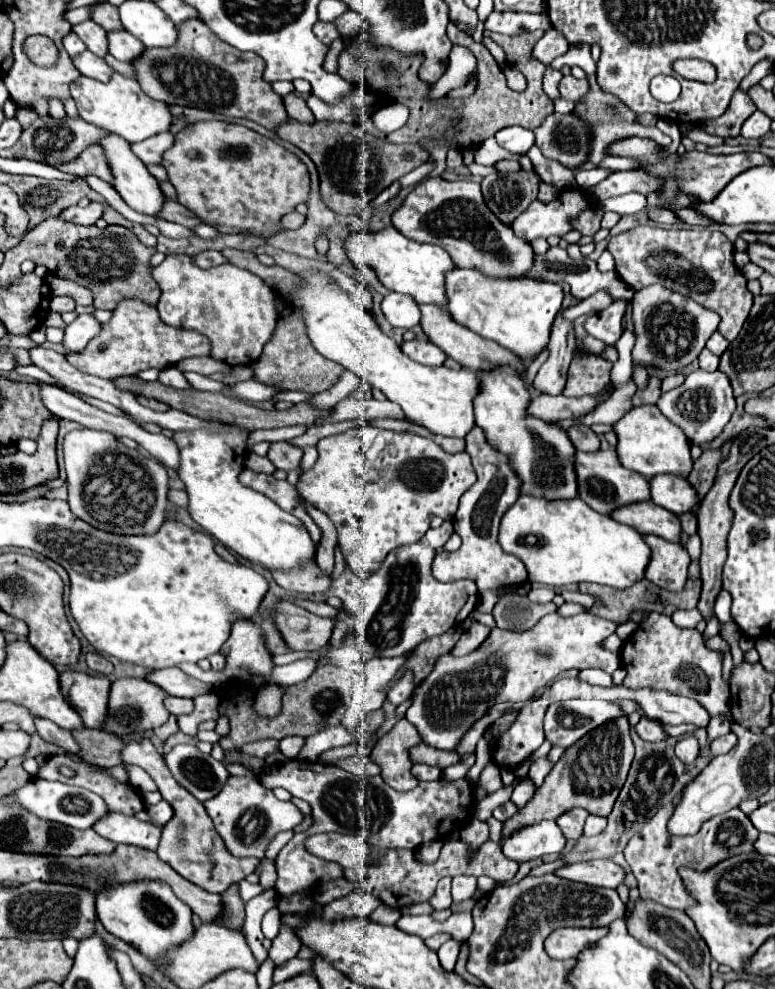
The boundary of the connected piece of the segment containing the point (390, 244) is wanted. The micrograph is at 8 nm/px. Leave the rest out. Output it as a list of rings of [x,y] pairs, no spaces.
[[[385,227],[377,233],[371,231],[353,231],[345,241],[347,259],[359,271],[375,271],[377,279],[389,289],[397,293],[411,295],[419,303],[437,303],[445,309],[445,285],[443,273],[453,269],[451,257],[439,245],[417,243],[401,235],[395,227]]]

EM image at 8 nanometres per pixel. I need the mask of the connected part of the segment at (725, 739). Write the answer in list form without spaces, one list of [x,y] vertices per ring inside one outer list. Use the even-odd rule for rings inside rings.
[[[727,733],[723,737],[717,737],[713,743],[711,743],[711,755],[723,755],[727,751],[731,751],[737,743],[737,737],[733,733]]]

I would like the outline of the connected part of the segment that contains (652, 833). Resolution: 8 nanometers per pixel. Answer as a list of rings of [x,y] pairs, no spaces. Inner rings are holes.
[[[679,793],[671,803],[667,803],[663,809],[659,809],[657,815],[651,821],[647,821],[647,825],[637,835],[631,837],[631,841],[625,847],[625,859],[627,859],[633,875],[637,877],[641,899],[653,899],[665,907],[687,911],[693,905],[693,899],[687,893],[687,889],[683,887],[683,881],[677,875],[677,869],[681,865],[691,865],[695,869],[705,871],[729,855],[749,853],[749,851],[753,851],[753,843],[755,843],[755,837],[759,835],[759,831],[753,827],[749,817],[735,807],[723,815],[715,815],[709,821],[705,821],[701,825],[699,833],[687,835],[687,837],[675,837],[667,831],[667,821],[669,821],[675,805],[679,805],[681,795],[683,793]]]

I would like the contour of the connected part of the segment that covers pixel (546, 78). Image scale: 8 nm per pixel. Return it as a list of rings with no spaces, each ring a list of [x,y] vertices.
[[[545,65],[545,73],[543,73],[543,91],[547,93],[547,97],[557,99],[559,97],[559,81],[561,81],[563,73],[559,69],[553,69],[551,65]]]

